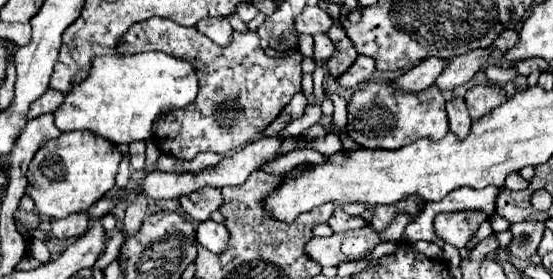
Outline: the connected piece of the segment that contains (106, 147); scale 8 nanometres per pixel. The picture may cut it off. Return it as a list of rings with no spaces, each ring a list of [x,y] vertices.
[[[64,132],[60,138],[46,142],[28,168],[26,192],[36,202],[42,216],[66,218],[74,212],[86,212],[116,184],[122,154],[116,144],[96,136],[94,132]]]

